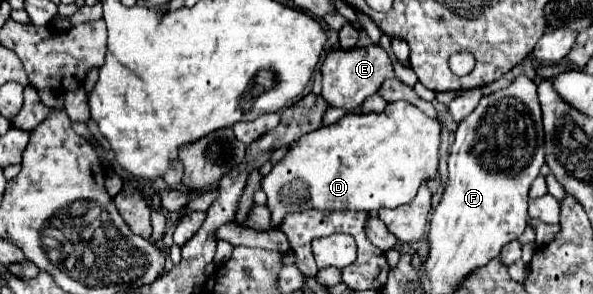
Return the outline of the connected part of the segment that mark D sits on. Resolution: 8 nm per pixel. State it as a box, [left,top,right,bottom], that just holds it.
[262,102,440,226]

